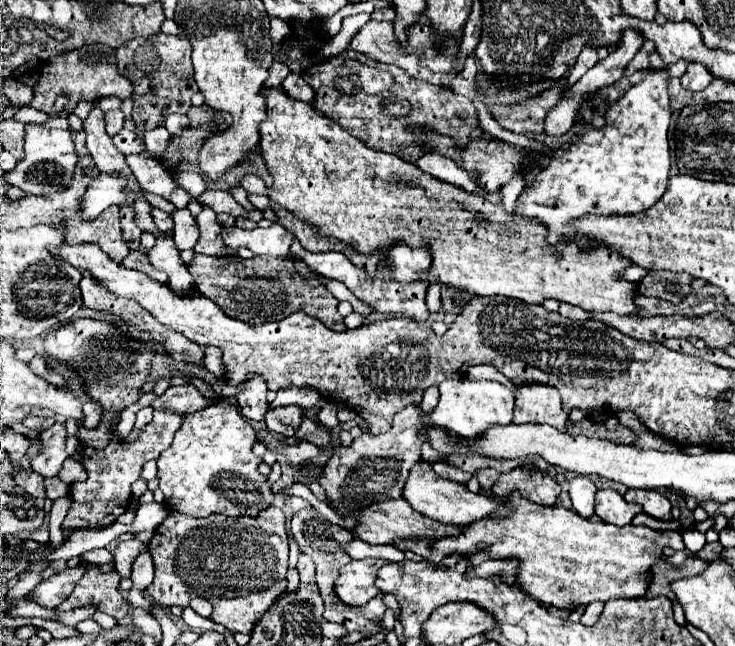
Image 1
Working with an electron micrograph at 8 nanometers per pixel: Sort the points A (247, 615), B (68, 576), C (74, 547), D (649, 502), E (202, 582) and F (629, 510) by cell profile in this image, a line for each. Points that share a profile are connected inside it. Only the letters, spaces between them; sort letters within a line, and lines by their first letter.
A E
B
C
D
F

